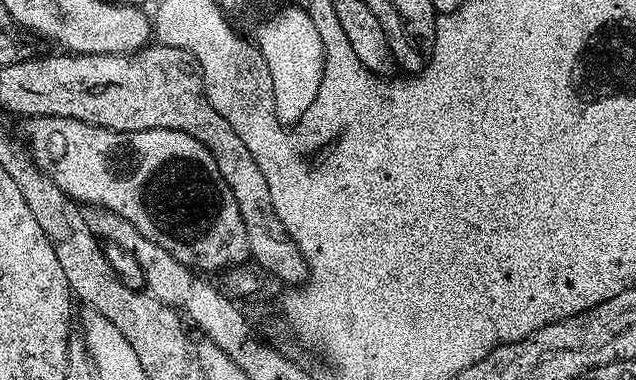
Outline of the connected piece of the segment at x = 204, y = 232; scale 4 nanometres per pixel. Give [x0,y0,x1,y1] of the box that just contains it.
[21,116,250,272]

